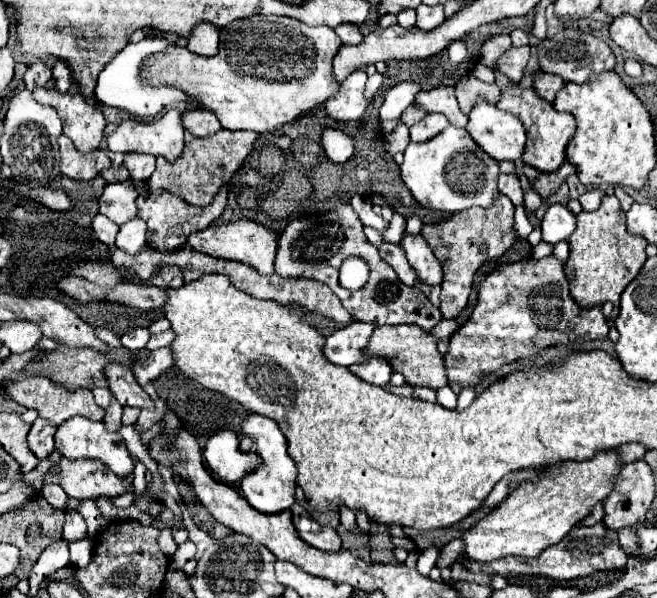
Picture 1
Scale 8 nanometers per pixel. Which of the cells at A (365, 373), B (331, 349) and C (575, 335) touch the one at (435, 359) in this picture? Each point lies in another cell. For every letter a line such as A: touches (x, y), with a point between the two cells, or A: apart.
A: touches (387, 361)
B: touches (368, 344)
C: touches (445, 371)

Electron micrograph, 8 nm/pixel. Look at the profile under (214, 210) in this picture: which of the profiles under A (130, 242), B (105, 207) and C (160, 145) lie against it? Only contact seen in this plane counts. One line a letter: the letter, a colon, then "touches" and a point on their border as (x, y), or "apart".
A: touches (146, 229)
B: touches (136, 206)
C: apart

